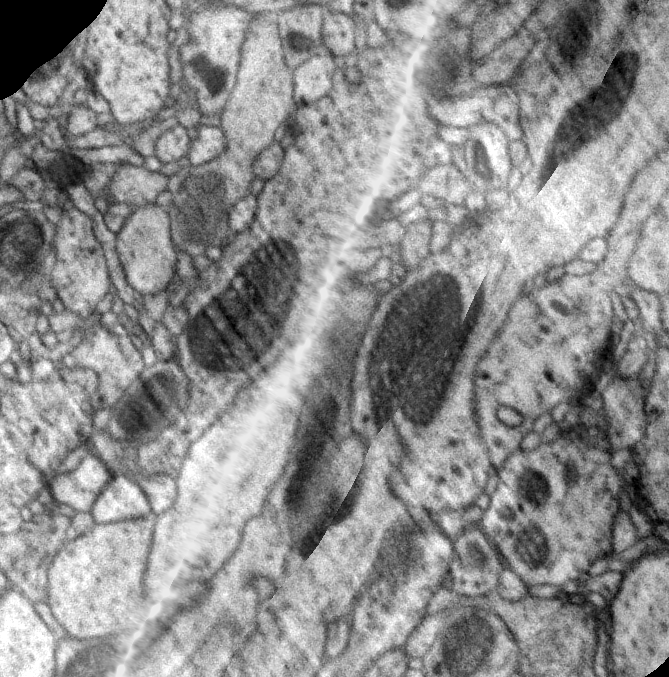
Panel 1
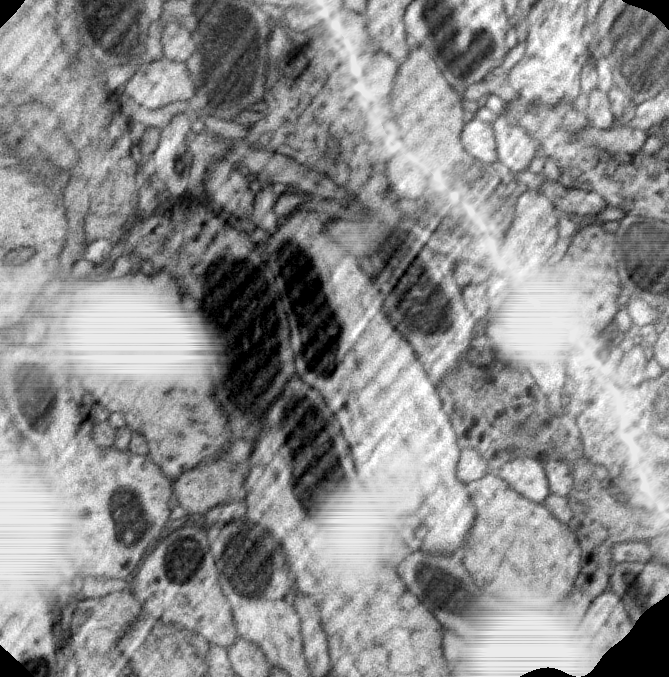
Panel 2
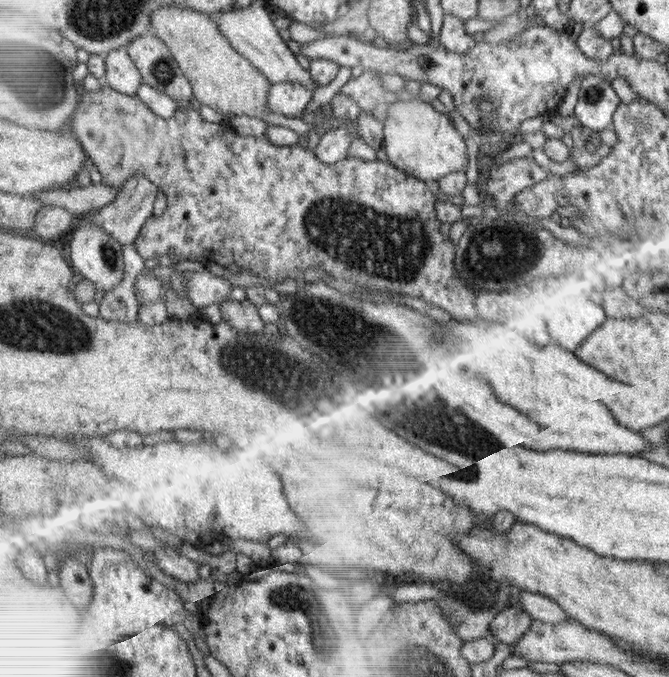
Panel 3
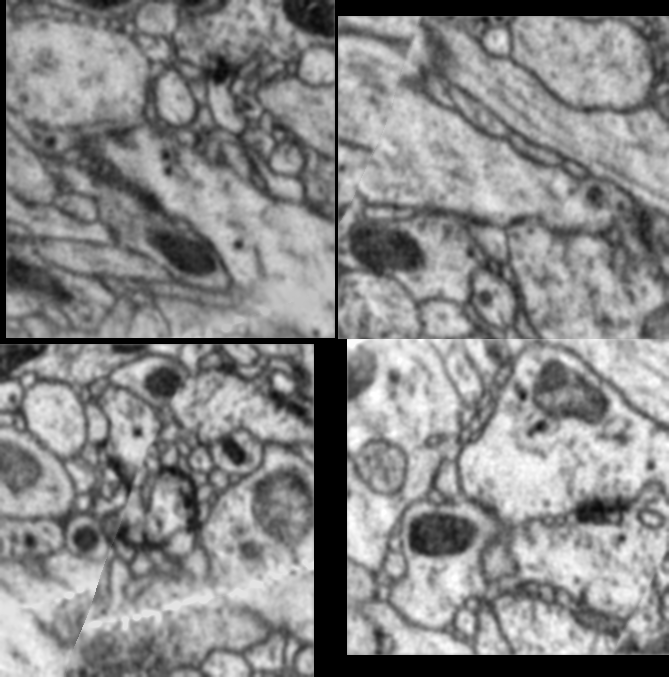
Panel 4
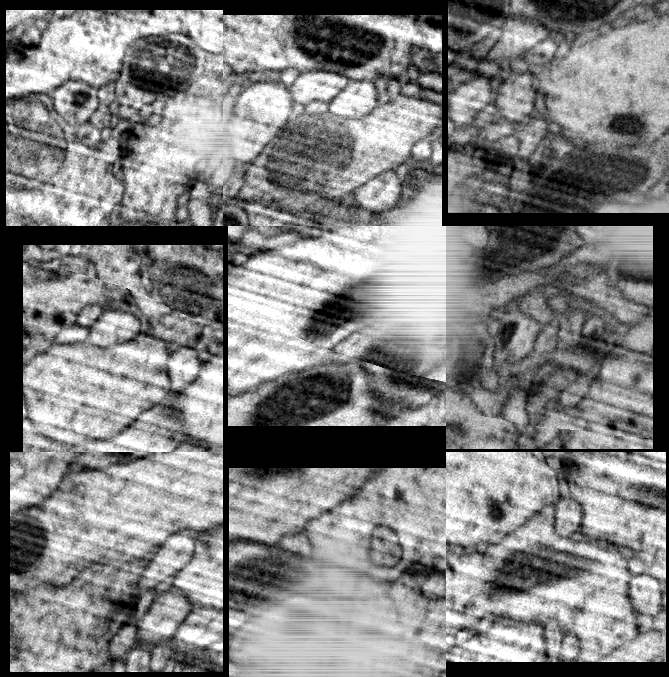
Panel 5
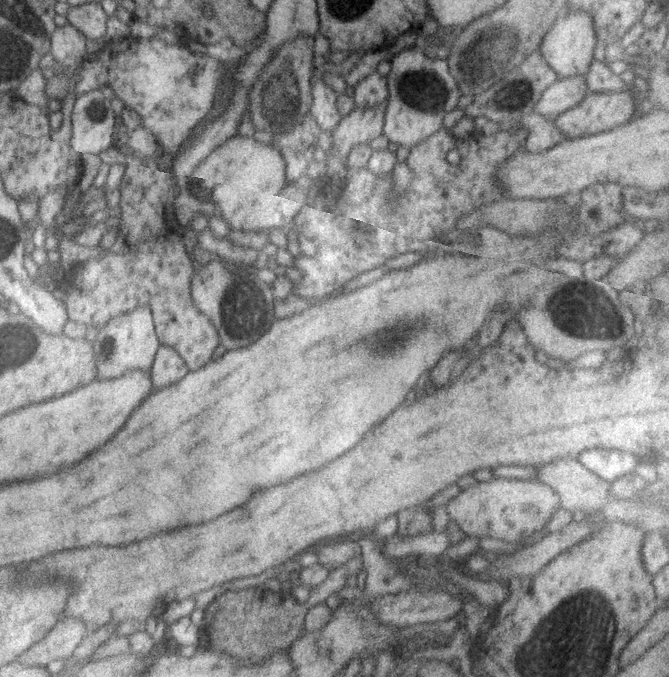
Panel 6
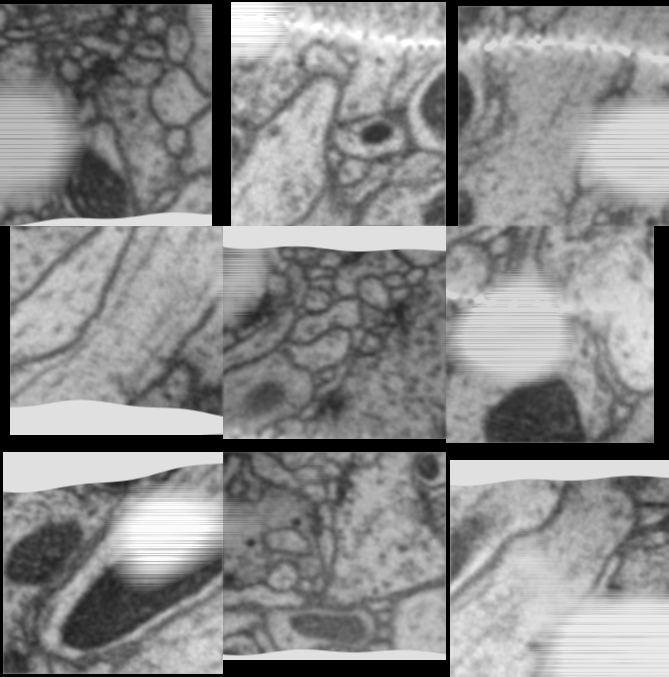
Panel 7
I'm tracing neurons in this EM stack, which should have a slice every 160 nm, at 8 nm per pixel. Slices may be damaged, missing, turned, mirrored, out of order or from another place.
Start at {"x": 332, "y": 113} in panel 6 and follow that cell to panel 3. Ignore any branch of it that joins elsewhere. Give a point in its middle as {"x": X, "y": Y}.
{"x": 332, "y": 146}

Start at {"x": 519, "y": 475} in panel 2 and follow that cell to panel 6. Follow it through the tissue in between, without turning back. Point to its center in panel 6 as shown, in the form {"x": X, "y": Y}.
{"x": 129, "y": 341}

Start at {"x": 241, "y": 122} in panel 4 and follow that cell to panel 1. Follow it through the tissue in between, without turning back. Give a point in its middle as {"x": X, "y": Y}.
{"x": 313, "y": 81}

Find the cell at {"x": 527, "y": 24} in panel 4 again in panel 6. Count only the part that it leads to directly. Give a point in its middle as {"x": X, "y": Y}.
{"x": 17, "y": 364}

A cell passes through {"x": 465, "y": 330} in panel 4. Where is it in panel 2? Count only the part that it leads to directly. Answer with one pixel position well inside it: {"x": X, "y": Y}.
{"x": 245, "y": 659}

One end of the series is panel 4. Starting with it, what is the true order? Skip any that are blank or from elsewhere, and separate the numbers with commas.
4, 5, 2, 1, 3, 7, 6

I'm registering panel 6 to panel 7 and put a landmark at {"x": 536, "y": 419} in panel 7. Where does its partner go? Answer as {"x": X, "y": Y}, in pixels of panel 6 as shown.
{"x": 553, "y": 655}

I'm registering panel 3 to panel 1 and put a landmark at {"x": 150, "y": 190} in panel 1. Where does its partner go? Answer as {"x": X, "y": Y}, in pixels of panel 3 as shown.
{"x": 377, "y": 83}

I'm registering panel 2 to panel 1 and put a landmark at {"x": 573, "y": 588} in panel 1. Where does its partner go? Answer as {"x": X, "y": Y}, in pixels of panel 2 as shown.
{"x": 83, "y": 587}

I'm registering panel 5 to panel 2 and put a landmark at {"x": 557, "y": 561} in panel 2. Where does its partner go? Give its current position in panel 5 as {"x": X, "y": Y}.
{"x": 44, "y": 371}

